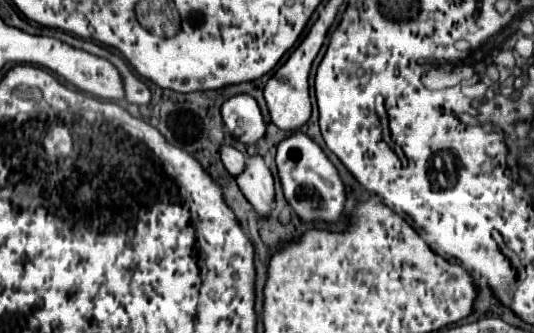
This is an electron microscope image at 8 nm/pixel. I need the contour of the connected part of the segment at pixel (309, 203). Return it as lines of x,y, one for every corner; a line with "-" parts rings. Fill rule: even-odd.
293,132
277,146
277,168
279,178
283,184
283,192
291,208
297,212
297,216
305,222
311,220
337,220
345,214
343,202
343,182
337,174
337,168
329,162
329,158
323,154
323,150
303,132

